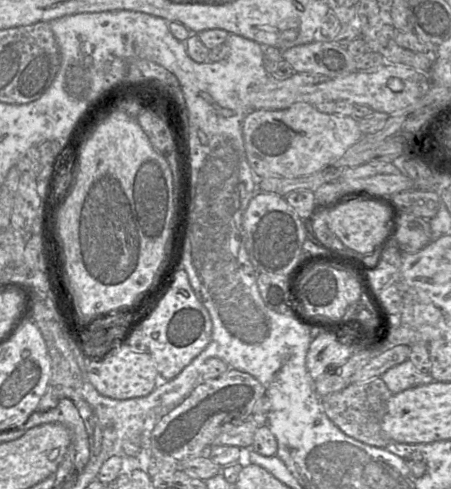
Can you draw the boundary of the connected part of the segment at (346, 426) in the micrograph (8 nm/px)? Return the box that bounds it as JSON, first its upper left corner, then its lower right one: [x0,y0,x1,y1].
[321,378,393,448]

